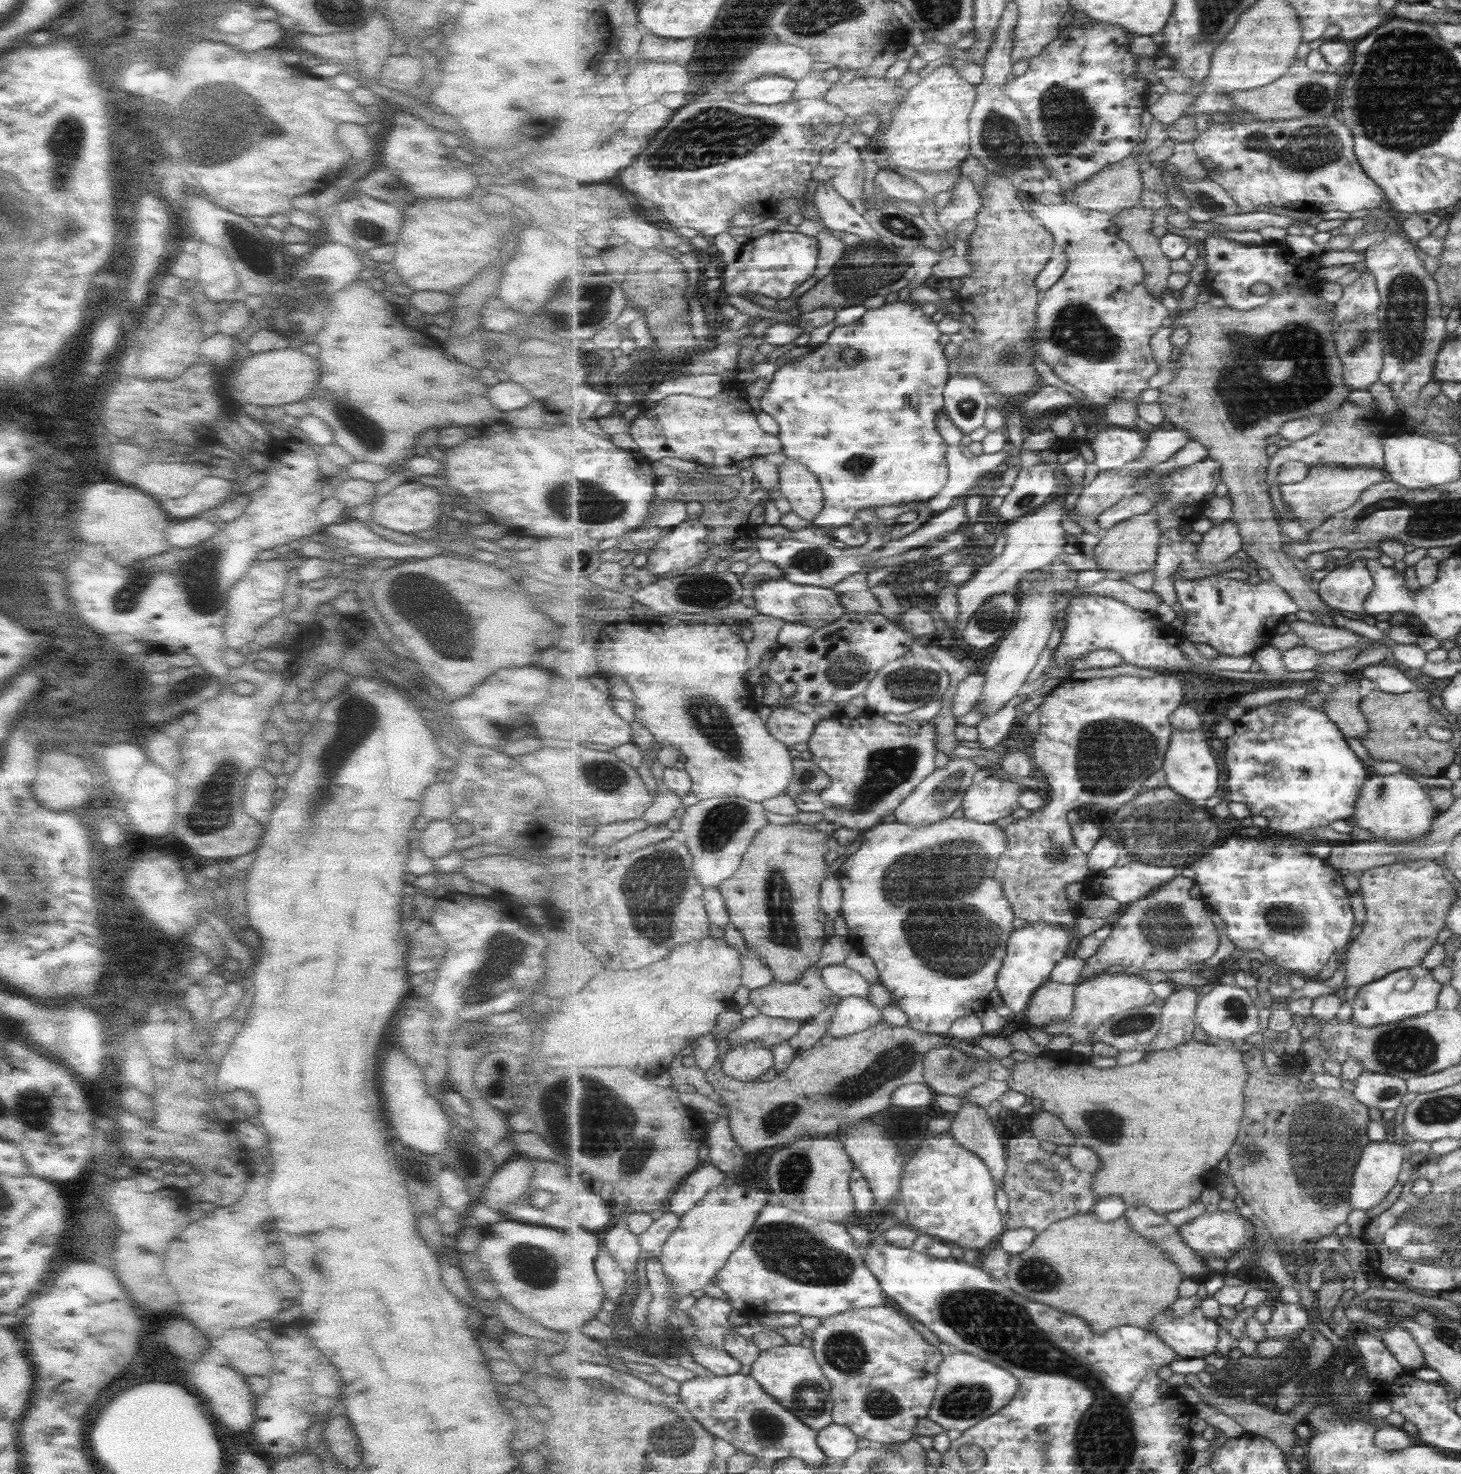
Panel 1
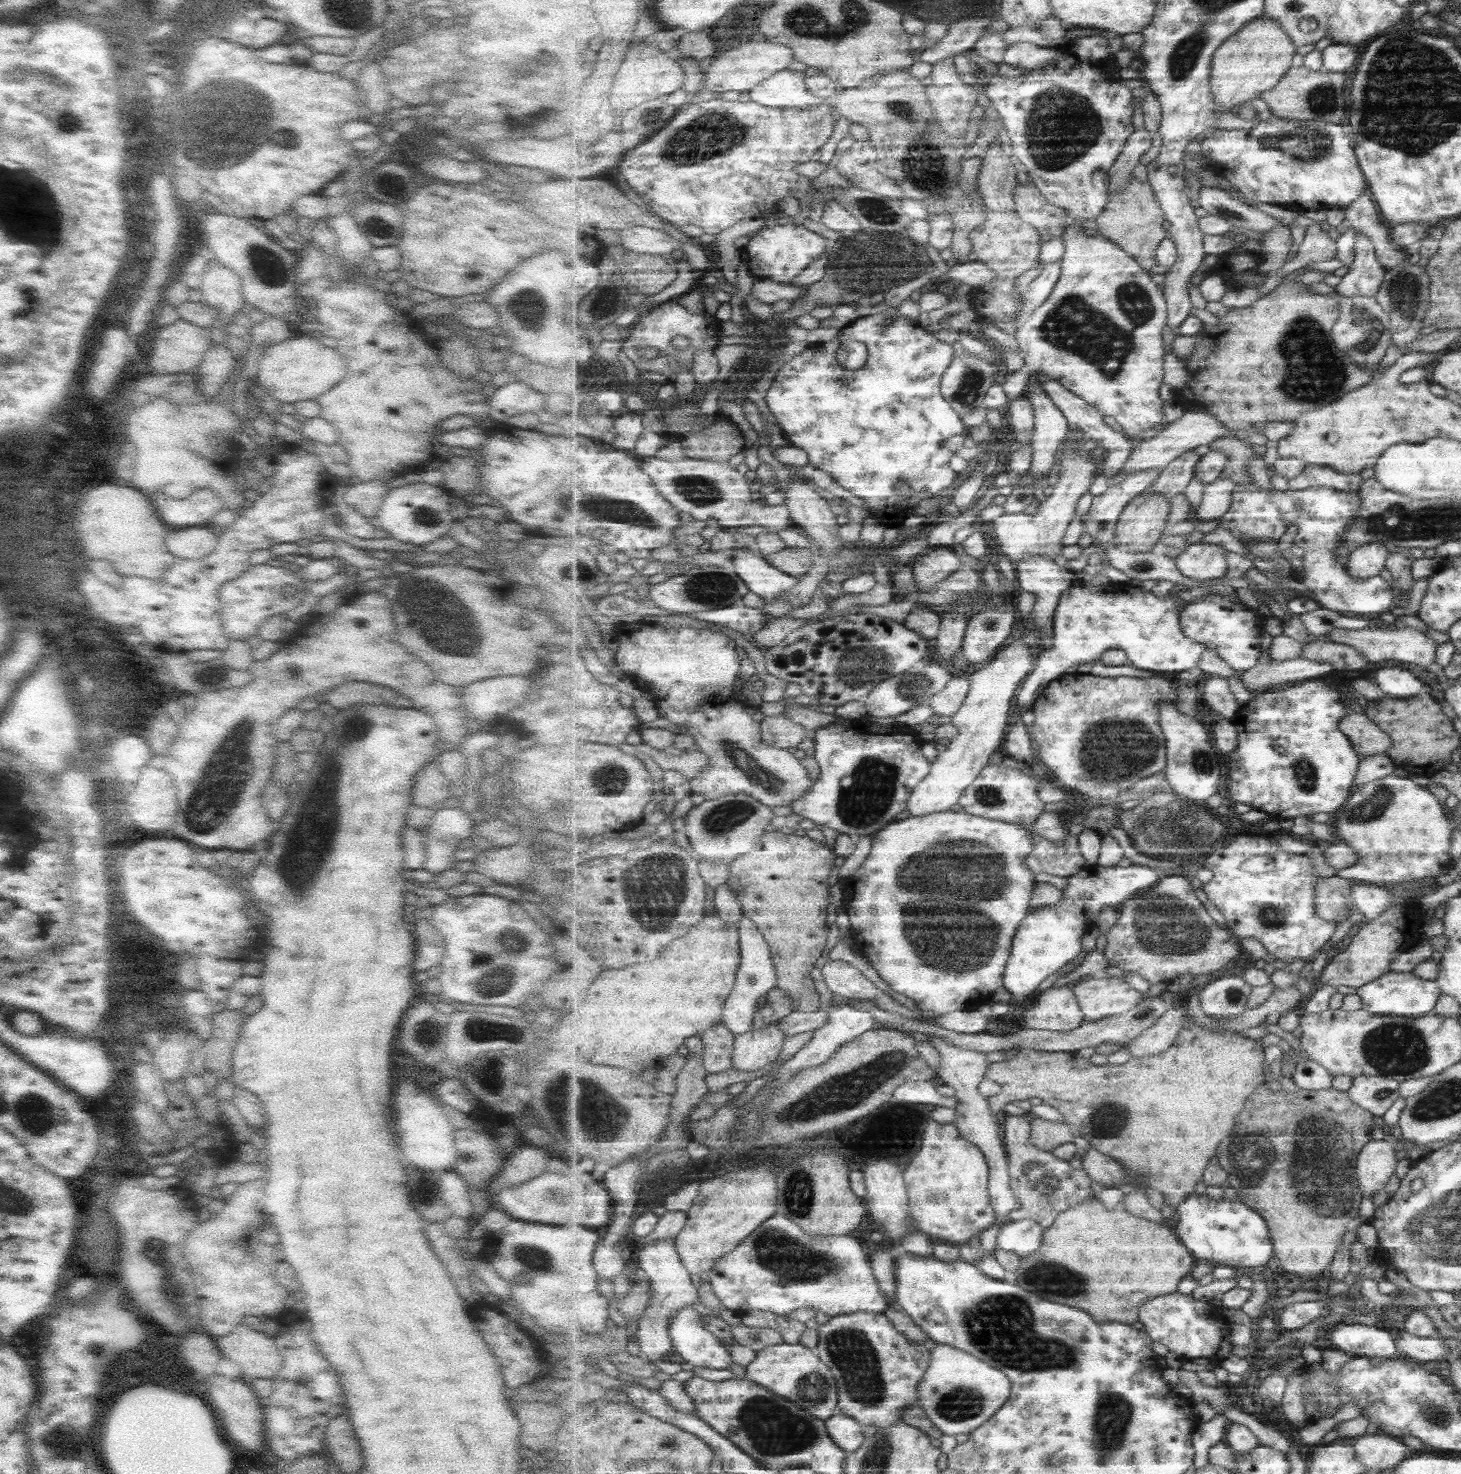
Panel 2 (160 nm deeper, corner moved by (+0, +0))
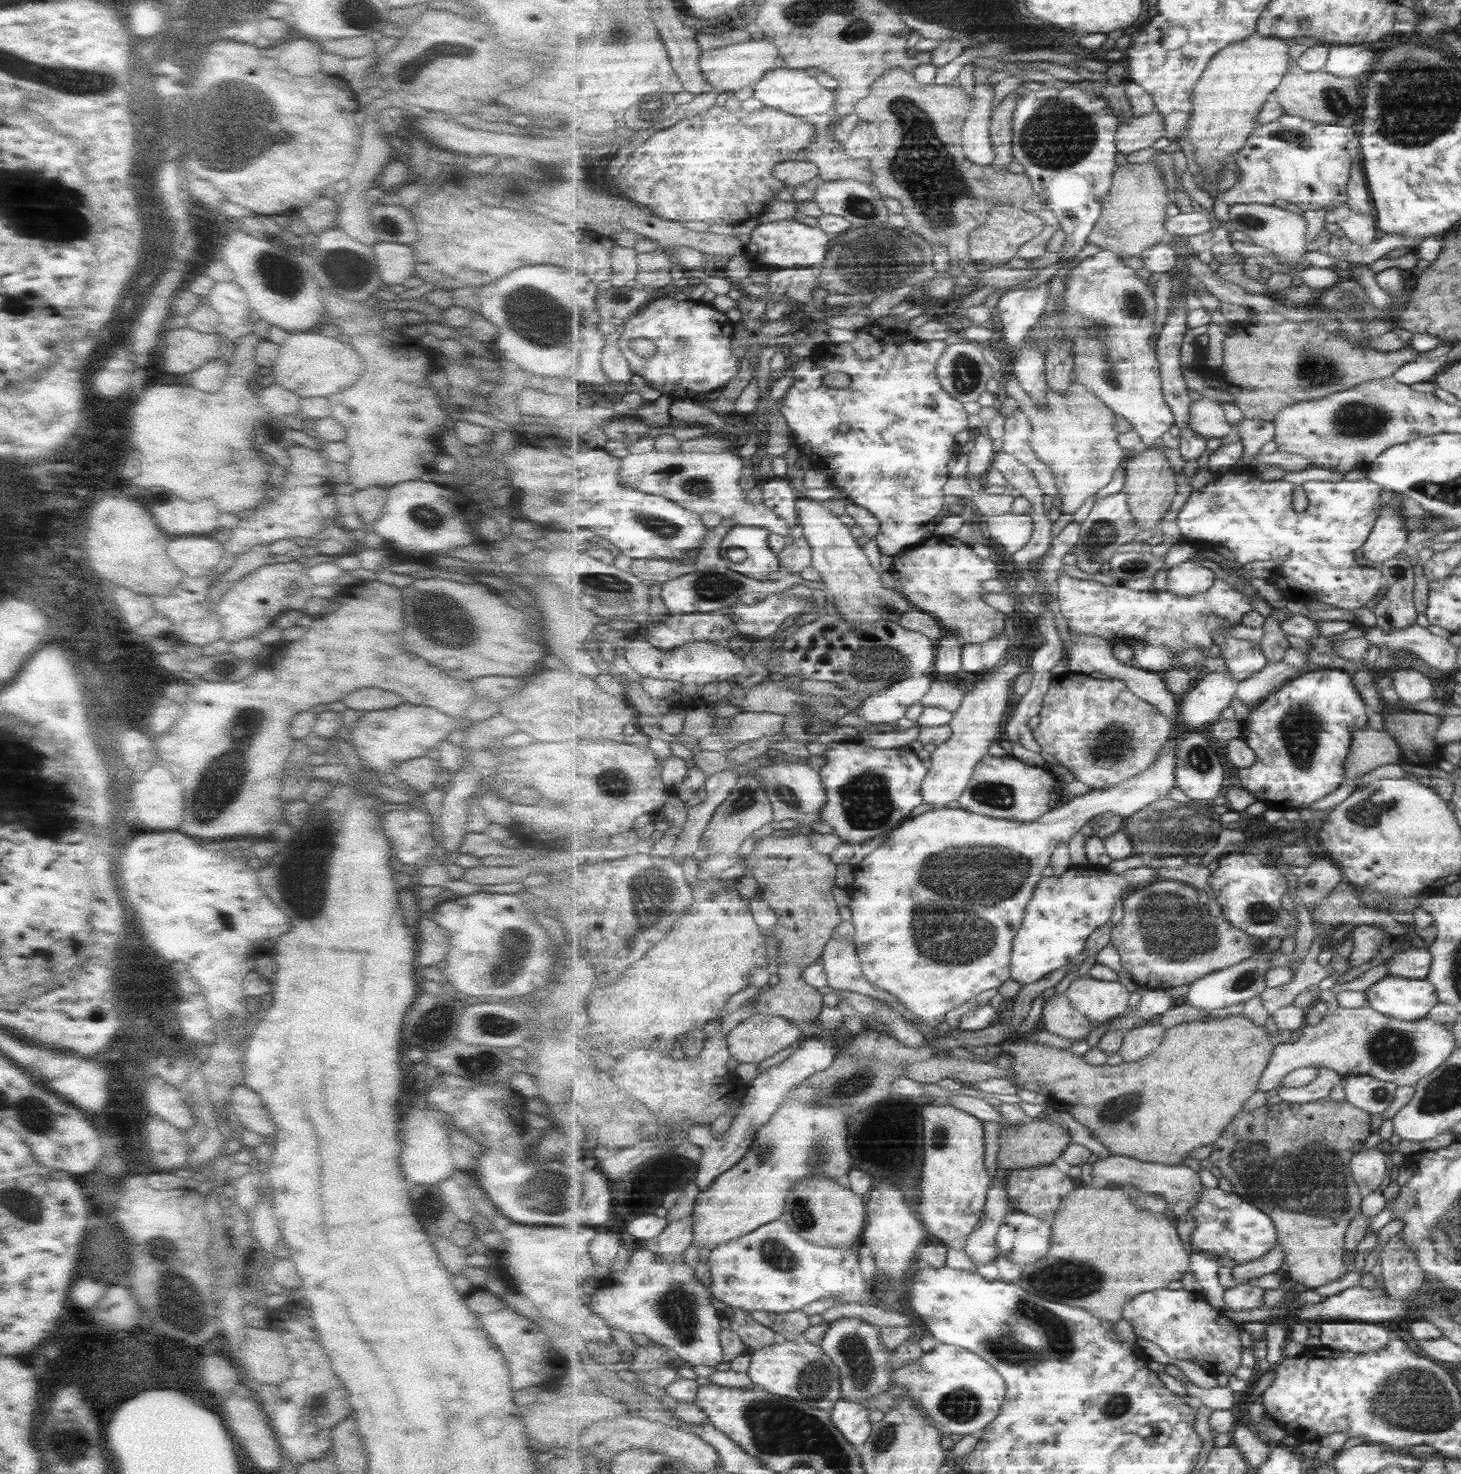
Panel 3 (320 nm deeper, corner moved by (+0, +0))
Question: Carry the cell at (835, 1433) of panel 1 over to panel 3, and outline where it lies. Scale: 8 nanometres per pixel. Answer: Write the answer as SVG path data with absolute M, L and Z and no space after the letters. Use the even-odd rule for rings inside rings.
M841 1398L832 1408L830 1417L850 1444L861 1448L872 1433L871 1411L867 1405Z

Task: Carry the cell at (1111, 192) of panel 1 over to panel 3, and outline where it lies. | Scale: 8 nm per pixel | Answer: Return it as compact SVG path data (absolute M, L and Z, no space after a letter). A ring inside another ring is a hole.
M1156 106L1151 112L1138 117L1125 116L1116 132L1121 159L1153 147L1167 136L1166 120Z

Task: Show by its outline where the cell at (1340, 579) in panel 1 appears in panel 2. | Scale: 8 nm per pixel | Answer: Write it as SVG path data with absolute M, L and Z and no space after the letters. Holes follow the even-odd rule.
M1381 542L1369 543L1356 548L1349 556L1347 570L1355 577L1371 578L1379 576L1386 569L1389 550Z

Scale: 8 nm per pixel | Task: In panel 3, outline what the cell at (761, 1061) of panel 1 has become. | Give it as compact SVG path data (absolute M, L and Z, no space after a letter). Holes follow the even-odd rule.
M757 1013L743 1019L734 1027L728 1034L727 1042L733 1059L736 1059L739 1063L751 1062L751 1064L758 1064L763 1060L767 1060L767 1058L771 1058L773 1054L789 1048L793 1042L801 1038L801 1034L804 1034L802 1030L787 1017Z

